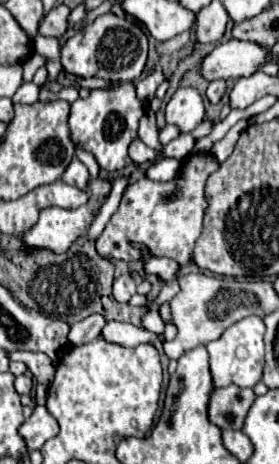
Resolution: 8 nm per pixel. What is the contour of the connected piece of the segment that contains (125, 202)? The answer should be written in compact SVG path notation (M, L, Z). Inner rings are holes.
M210 154L190 156L182 162L182 170L176 180L166 184L152 182L148 178L140 178L138 182L130 184L120 200L120 208L106 224L102 236L96 240L96 250L112 260L138 260L140 252L130 246L130 242L142 242L154 256L166 256L180 264L190 262L192 250L196 240L202 232L202 214L206 210L204 200L204 184L206 178L218 168L218 162ZM178 190L180 196L174 202L162 204L162 196Z

